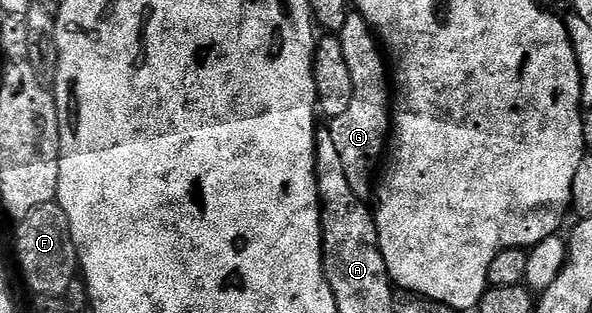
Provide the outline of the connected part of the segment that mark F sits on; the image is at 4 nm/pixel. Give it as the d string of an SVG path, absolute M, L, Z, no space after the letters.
M54 200L35 208L17 226L17 262L25 273L25 282L37 296L61 296L79 274L77 245L73 243L67 216Z

